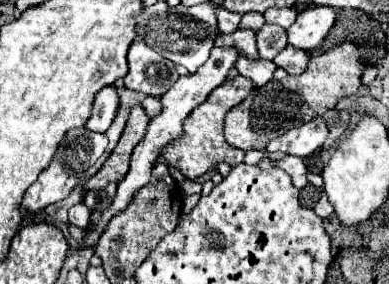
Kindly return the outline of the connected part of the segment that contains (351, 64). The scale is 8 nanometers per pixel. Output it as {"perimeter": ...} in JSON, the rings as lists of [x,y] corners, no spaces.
{"perimeter":[[[351,42],[339,44],[319,56],[313,56],[301,76],[287,76],[279,82],[269,82],[263,88],[255,88],[247,100],[231,108],[225,118],[225,140],[243,152],[263,150],[269,140],[285,134],[295,126],[311,122],[323,112],[335,108],[341,98],[353,96],[361,86],[363,68],[365,64],[361,52]]]}

